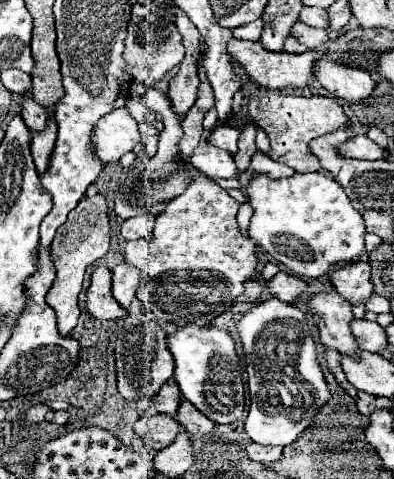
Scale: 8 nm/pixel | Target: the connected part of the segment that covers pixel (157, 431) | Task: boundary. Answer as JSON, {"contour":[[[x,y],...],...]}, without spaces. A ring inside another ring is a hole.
{"contour":[[[154,414],[148,418],[148,436],[146,444],[154,450],[162,450],[174,442],[180,432],[180,424],[168,414]]]}

